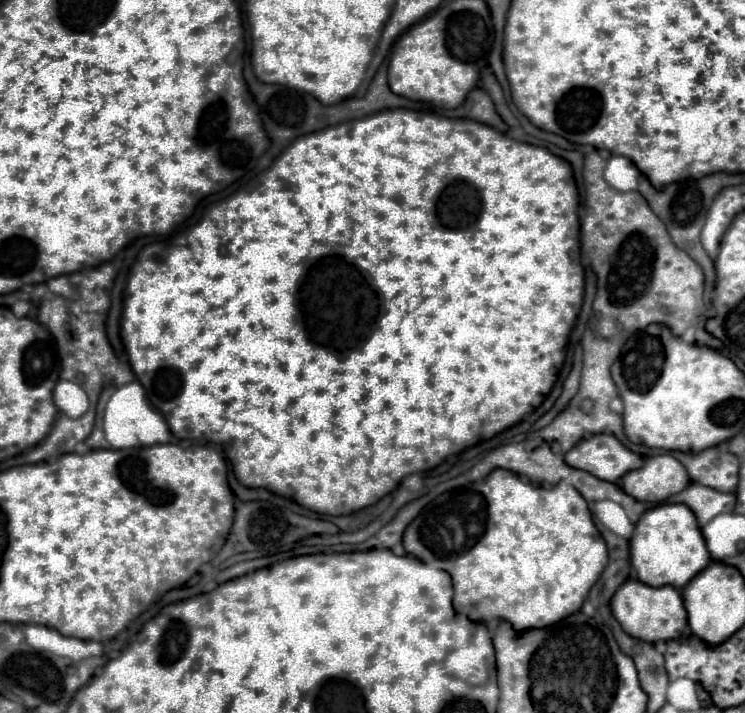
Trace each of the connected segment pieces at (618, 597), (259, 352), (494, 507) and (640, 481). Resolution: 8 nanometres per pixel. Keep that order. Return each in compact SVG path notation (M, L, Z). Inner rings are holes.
M627 580L613 596L611 608L623 630L635 638L657 642L657 640L681 640L689 636L687 610L683 606L681 592L671 586L651 588L639 580Z
M393 108L383 110L367 118L349 120L343 124L337 124L333 128L313 132L307 136L301 136L291 144L279 158L272 164L269 170L264 171L257 177L251 179L242 190L235 195L222 200L209 208L203 220L193 226L191 230L179 234L169 244L149 244L139 252L139 260L133 266L133 272L129 276L127 288L125 288L125 332L123 332L123 314L121 314L121 338L129 354L129 364L137 376L137 380L143 384L149 402L153 408L157 408L169 422L171 432L181 440L199 440L205 438L209 442L215 442L223 448L227 458L233 464L233 472L237 480L243 486L249 488L269 488L281 496L291 496L301 506L315 510L319 514L329 516L341 516L351 514L355 510L361 510L365 506L371 506L379 502L385 494L393 492L395 486L413 472L425 472L435 466L439 466L447 456L459 454L471 446L475 446L481 440L489 440L495 434L511 428L513 424L521 422L525 414L533 412L549 394L553 388L557 374L559 374L565 358L565 347L567 345L567 334L575 324L575 318L579 314L581 302L583 302L583 288L585 288L585 272L581 266L581 244L579 244L579 216L571 208L571 204L577 204L577 186L573 178L571 164L555 154L551 154L543 146L533 146L525 142L517 142L503 132L495 130L493 126L461 118L461 124L441 118L435 114L423 114L413 112L405 108ZM295 154L301 154L295 158Z
M495 468L493 472L489 472L489 476L483 482L473 482L465 488L459 488L451 494L441 496L437 502L431 502L405 530L403 536L403 546L407 550L407 554L413 554L415 558L419 558L421 562L441 568L445 572L451 574L453 578L453 588L455 588L455 596L453 596L453 606L457 612L465 612L471 620L493 620L493 618L503 618L509 620L513 624L513 628L517 632L523 632L525 628L545 628L551 626L571 614L575 614L577 610L581 610L581 604L585 600L585 596L589 594L591 586L599 580L605 564L607 564L607 546L603 536L599 534L599 530L593 524L591 512L587 508L585 498L575 490L573 484L561 480L559 484L555 484L553 488L541 488L541 486L533 486L531 482L527 482L525 478L503 470L503 468Z
M659 454L647 458L647 462L635 472L627 472L621 480L621 488L643 502L663 502L669 496L687 488L691 478L683 464L671 454Z

